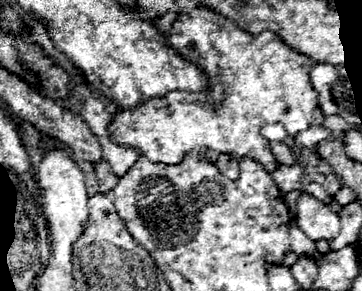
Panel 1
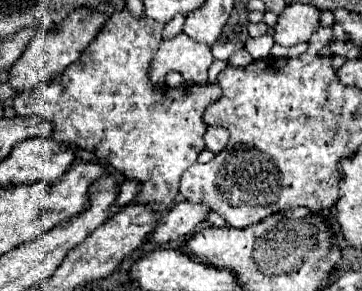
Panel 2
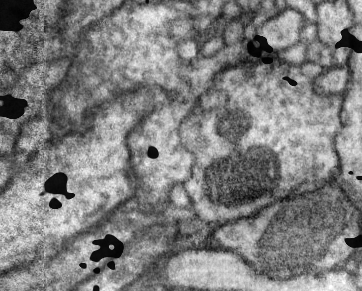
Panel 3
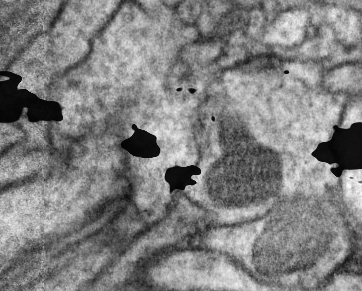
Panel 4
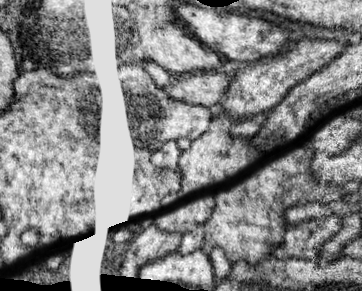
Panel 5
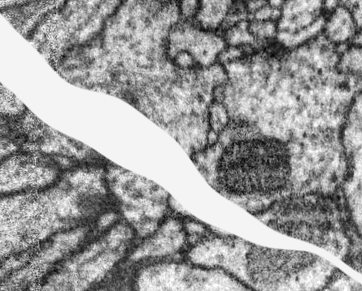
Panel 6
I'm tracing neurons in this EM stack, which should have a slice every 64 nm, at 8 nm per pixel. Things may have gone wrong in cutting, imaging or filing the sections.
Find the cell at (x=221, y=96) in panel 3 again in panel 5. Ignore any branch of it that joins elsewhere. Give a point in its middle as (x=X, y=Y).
(x=168, y=155)

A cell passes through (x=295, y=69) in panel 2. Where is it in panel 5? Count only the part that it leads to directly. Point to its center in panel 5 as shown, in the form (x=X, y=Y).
(x=35, y=160)

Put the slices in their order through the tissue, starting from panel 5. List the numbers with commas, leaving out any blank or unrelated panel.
5, 2, 6, 4, 1, 3

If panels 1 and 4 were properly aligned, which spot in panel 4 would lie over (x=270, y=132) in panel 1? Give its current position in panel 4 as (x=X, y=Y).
(x=188, y=56)

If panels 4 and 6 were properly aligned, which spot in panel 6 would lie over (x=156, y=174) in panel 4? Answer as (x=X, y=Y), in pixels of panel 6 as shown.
(x=145, y=191)

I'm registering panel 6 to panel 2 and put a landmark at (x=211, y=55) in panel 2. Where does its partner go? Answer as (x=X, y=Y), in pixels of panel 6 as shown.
(x=217, y=46)

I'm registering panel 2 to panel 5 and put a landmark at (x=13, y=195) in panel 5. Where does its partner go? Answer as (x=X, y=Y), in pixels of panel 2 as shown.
(x=334, y=90)

